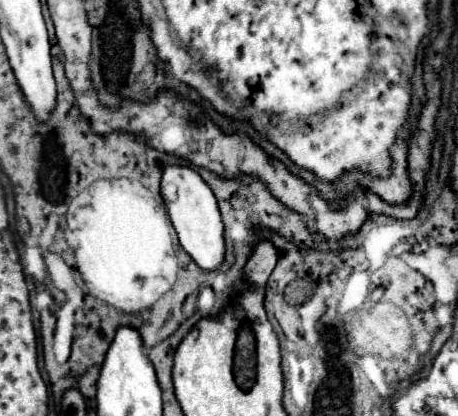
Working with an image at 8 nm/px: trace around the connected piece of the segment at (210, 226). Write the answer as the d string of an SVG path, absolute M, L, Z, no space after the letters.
M166 167L162 175L162 197L168 205L172 225L178 233L180 245L194 259L194 263L204 271L216 271L224 263L226 243L224 243L224 225L220 211L216 207L216 197L204 179L190 167Z

